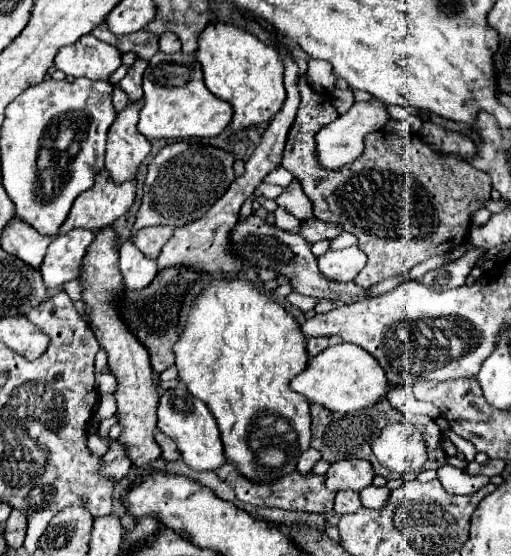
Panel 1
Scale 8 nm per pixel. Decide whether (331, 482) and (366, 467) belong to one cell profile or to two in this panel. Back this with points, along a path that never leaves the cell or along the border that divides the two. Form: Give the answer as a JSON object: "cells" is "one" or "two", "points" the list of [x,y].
{"cells":"one","points":[[365,478]]}

